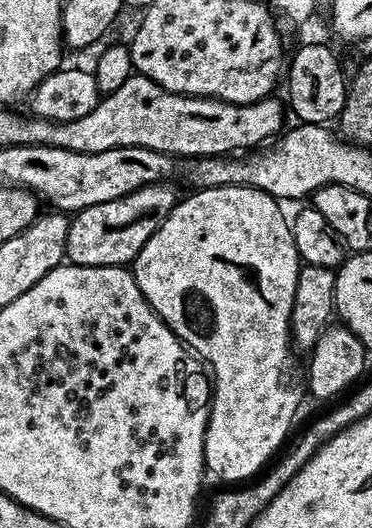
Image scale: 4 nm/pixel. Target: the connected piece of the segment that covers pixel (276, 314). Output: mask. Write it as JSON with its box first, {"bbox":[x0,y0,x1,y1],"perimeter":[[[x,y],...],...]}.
{"bbox":[132,186,304,484],"perimeter":[[[213,186],[207,190],[195,189],[190,192],[187,198],[185,195],[175,204],[172,212],[164,220],[164,224],[160,224],[160,228],[156,228],[156,232],[148,240],[148,244],[144,244],[144,248],[140,248],[140,252],[134,257],[132,263],[132,273],[144,300],[148,300],[151,308],[161,316],[163,324],[205,363],[212,375],[210,415],[204,436],[205,469],[209,473],[211,470],[216,477],[223,478],[226,484],[242,484],[253,479],[283,449],[284,443],[291,437],[290,425],[293,424],[294,417],[298,414],[298,405],[302,402],[302,390],[304,394],[303,371],[300,366],[298,370],[293,356],[290,355],[290,350],[292,351],[290,317],[296,296],[296,280],[300,269],[300,259],[296,252],[294,237],[290,231],[290,222],[282,215],[282,210],[278,206],[281,206],[279,199],[251,186]]]}

